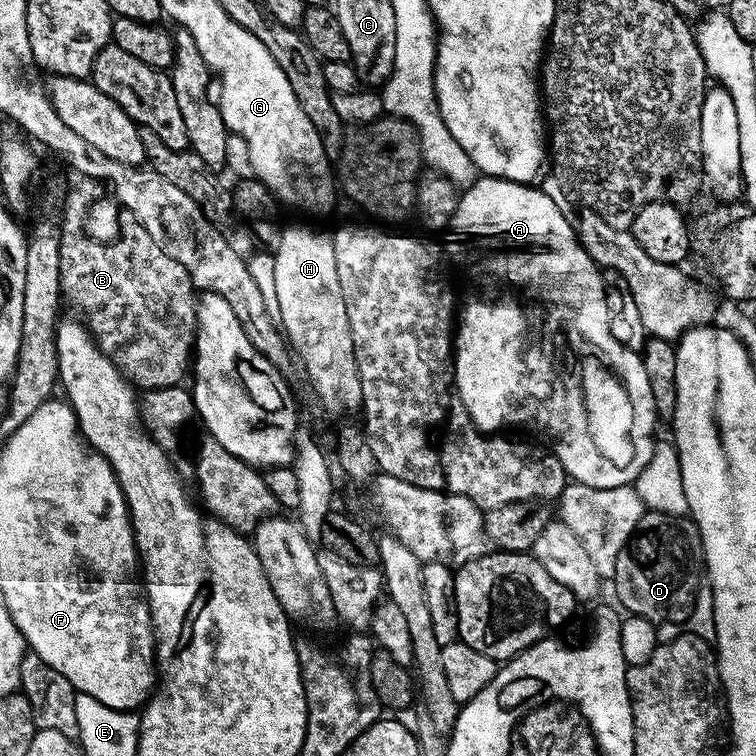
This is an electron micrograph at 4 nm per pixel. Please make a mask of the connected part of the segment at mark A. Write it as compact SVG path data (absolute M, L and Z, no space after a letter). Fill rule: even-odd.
M481 175L475 184L467 185L460 192L460 201L454 212L454 218L450 225L450 232L456 235L456 252L460 255L460 260L464 263L464 268L468 271L468 276L472 279L472 289L468 292L468 305L464 308L464 313L459 313L458 327L454 332L454 363L456 366L456 389L462 398L462 406L466 406L466 410L470 414L470 418L475 422L477 428L485 434L496 434L499 428L537 428L550 445L550 451L558 458L558 462L562 462L562 466L566 470L569 481L585 484L586 486L594 486L595 488L613 488L614 486L629 486L642 474L642 470L652 460L652 455L656 453L658 437L656 437L656 420L658 421L658 413L654 406L654 394L650 390L650 378L646 378L646 370L644 369L644 361L639 351L622 346L622 342L618 342L618 338L614 338L614 334L610 334L610 322L612 321L612 313L608 311L608 294L606 285L601 272L597 265L592 263L590 254L580 245L580 237L577 229L570 221L564 217L564 212L547 196L544 192L539 192L539 187L530 184L515 184L509 180L499 180L497 176ZM468 236L480 236L476 241L472 241Z

